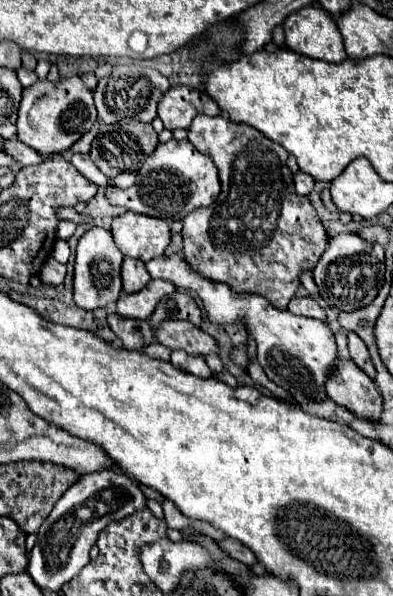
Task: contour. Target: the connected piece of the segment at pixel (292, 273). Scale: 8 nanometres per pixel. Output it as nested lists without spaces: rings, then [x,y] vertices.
[[[225,114],[215,118],[197,116],[189,128],[189,142],[201,152],[213,158],[219,168],[221,194],[211,206],[193,210],[183,220],[183,250],[187,262],[205,278],[229,284],[239,292],[253,292],[265,296],[273,306],[287,308],[289,300],[301,286],[301,272],[313,270],[317,258],[329,246],[329,234],[319,220],[309,196],[299,196],[293,188],[293,174],[287,168],[289,154],[283,146],[271,142],[257,130],[229,122]]]

